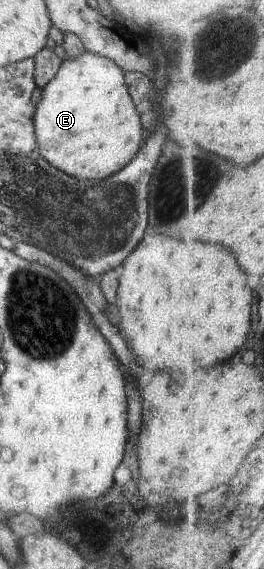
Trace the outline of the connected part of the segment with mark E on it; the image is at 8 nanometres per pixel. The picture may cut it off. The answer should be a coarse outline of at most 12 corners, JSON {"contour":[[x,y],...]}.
{"contour":[[63,60],[32,115],[41,157],[80,180],[141,143],[124,71]]}

